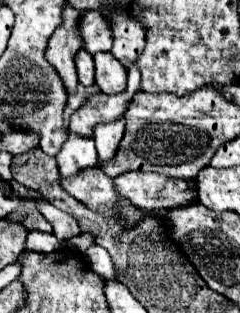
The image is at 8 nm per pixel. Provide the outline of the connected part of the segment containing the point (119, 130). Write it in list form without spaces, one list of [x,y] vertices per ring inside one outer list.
[[[124,119],[112,121],[112,123],[100,123],[94,129],[94,141],[98,149],[98,163],[104,165],[104,161],[112,159],[118,151],[120,139],[124,135]]]

